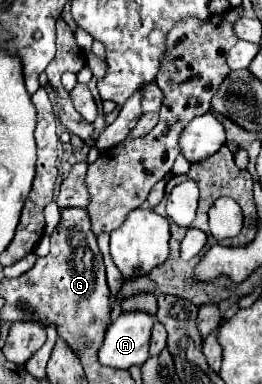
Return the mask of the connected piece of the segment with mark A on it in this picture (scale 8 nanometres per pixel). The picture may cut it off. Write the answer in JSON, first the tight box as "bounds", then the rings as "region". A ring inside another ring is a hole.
{"bounds":[99,312,153,368],"region":[[[145,312],[121,314],[105,332],[99,348],[99,362],[109,368],[141,366],[149,356],[153,316]]]}

